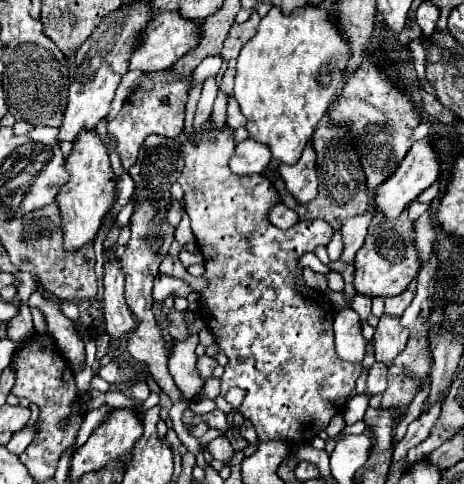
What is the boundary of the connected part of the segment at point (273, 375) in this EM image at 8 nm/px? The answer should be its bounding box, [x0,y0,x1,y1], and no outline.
[179,118,363,448]

